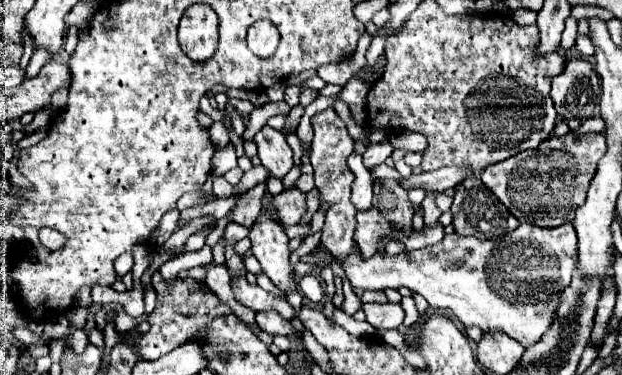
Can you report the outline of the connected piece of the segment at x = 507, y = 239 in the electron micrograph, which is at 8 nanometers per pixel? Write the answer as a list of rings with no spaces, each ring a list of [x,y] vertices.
[[[521,224],[517,230],[505,234],[501,240],[477,240],[477,238],[465,238],[465,236],[459,236],[459,234],[447,234],[443,236],[441,242],[433,244],[433,246],[427,246],[427,248],[421,248],[421,250],[411,250],[411,252],[405,252],[405,254],[399,254],[399,256],[393,256],[393,258],[387,258],[383,252],[381,254],[375,254],[371,256],[369,260],[361,260],[361,254],[359,250],[351,250],[349,258],[343,262],[343,270],[349,278],[349,282],[355,286],[355,288],[361,288],[361,290],[385,290],[385,288],[399,288],[399,286],[407,286],[409,290],[421,294],[433,308],[449,308],[453,310],[453,314],[467,326],[479,326],[483,332],[493,332],[493,330],[499,330],[499,332],[505,332],[507,336],[515,338],[523,348],[529,348],[533,346],[535,342],[539,342],[543,338],[543,334],[549,330],[551,322],[553,322],[553,314],[557,310],[557,302],[561,300],[561,290],[565,290],[565,286],[569,286],[571,278],[573,278],[573,272],[575,272],[575,266],[577,266],[577,234],[573,230],[573,224],[563,224],[563,226],[557,226],[557,228],[539,228],[539,226],[533,226],[533,224]]]

